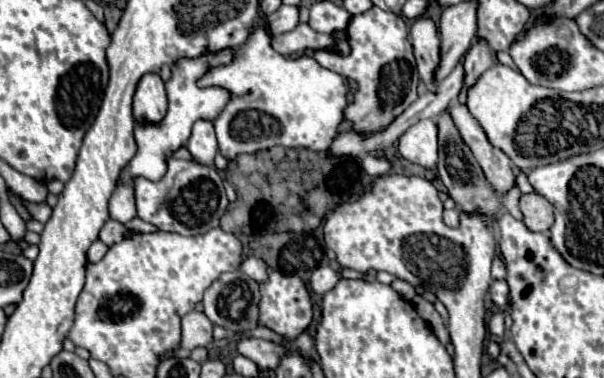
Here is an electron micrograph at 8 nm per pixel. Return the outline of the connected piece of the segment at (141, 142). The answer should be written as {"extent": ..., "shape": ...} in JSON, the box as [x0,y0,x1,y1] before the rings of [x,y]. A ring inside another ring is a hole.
{"extent":[122,48,234,180],"shape":[[[224,48],[218,52],[210,52],[204,50],[202,54],[194,56],[194,58],[178,58],[172,64],[172,76],[166,84],[166,98],[168,98],[168,110],[166,116],[158,122],[158,124],[150,124],[150,122],[140,122],[136,120],[134,126],[134,138],[136,138],[136,146],[138,152],[136,156],[124,166],[122,174],[130,180],[136,178],[148,178],[148,180],[160,180],[166,174],[166,160],[170,154],[174,154],[178,148],[186,146],[190,134],[192,134],[192,126],[198,120],[216,120],[218,114],[224,110],[224,106],[230,100],[230,92],[220,88],[220,86],[210,86],[210,88],[200,88],[198,80],[208,74],[212,68],[230,64],[234,58],[234,48]]]}

